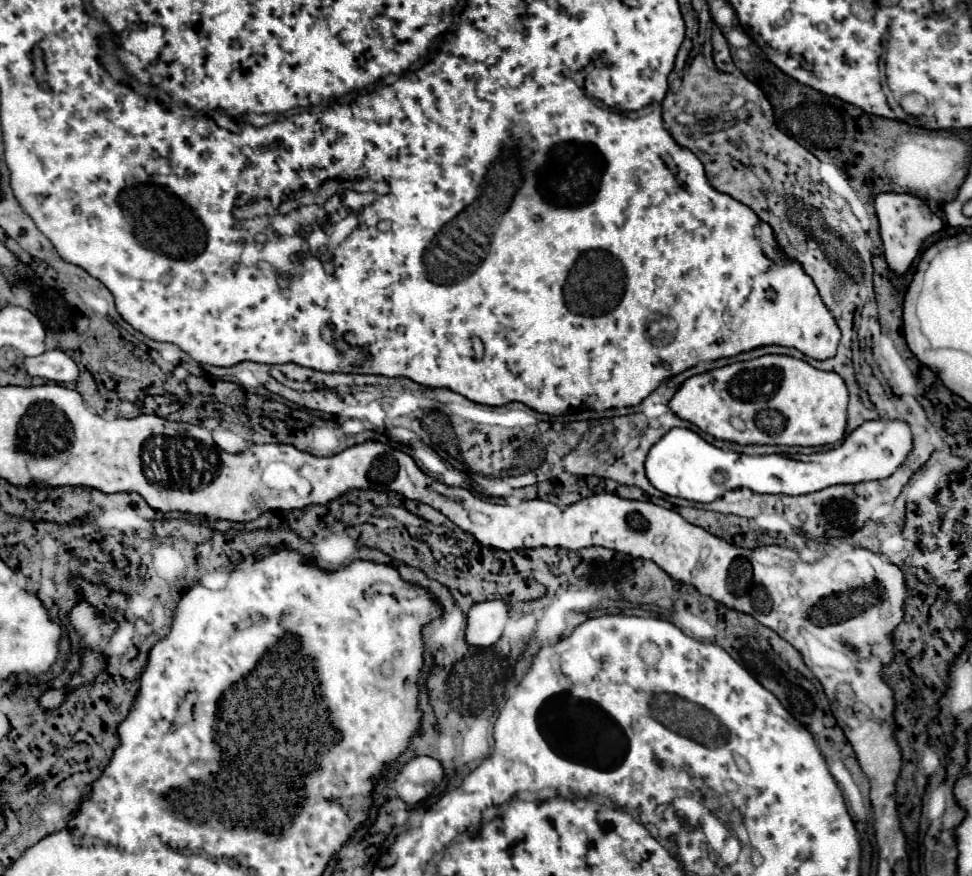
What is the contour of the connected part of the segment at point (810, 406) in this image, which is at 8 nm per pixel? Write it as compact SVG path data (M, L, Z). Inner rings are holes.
M764 355L744 363L732 363L702 375L690 377L672 397L670 409L684 421L698 425L704 433L740 445L800 445L818 447L836 443L846 431L848 389L834 371L820 371L806 361L786 355Z

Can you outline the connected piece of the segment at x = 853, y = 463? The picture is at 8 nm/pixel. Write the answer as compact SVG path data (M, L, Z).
M866 421L852 431L840 447L812 455L760 455L748 457L722 451L706 443L698 433L674 427L646 455L646 477L664 495L710 503L730 489L748 487L754 493L804 495L838 483L862 483L890 477L912 451L912 431L906 421Z

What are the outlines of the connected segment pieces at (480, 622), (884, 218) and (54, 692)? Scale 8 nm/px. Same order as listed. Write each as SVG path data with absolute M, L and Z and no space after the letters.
M504 601L474 603L466 621L466 643L472 647L488 647L496 643L504 631L510 609Z
M880 193L874 201L874 209L880 221L880 237L884 243L884 257L890 269L902 275L918 255L924 239L942 229L940 217L936 217L928 205L912 193Z
M48 689L40 697L40 707L56 709L56 705L60 705L60 701L64 701L64 693L68 693L68 689Z

